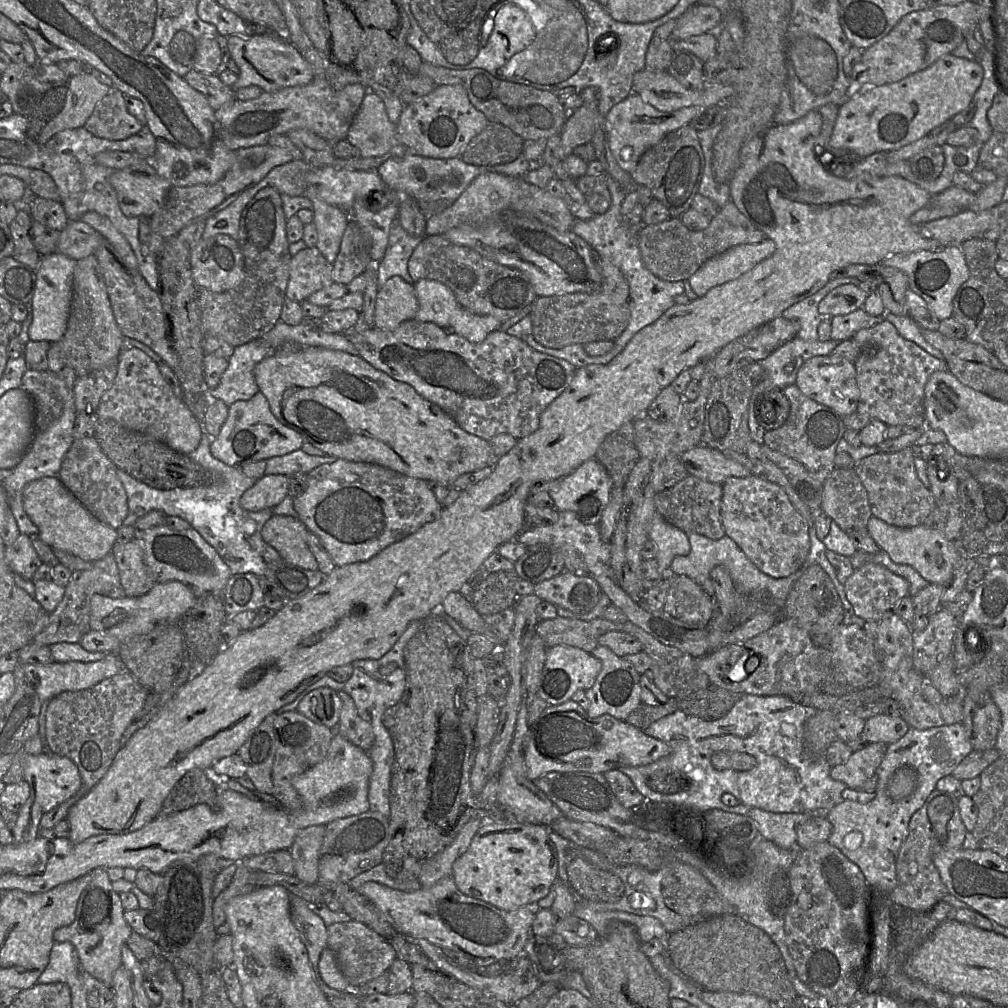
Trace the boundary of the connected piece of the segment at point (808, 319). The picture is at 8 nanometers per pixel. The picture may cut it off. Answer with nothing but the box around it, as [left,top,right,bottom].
[782,277,861,341]

